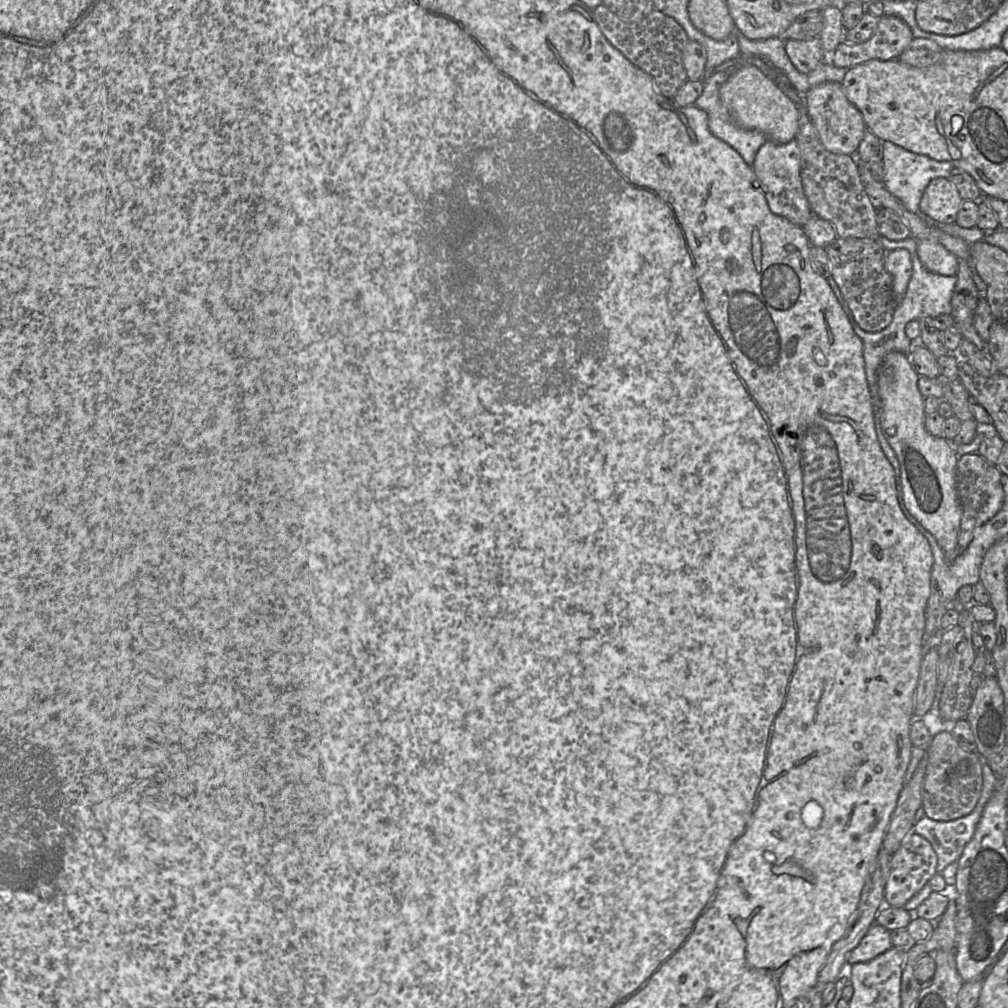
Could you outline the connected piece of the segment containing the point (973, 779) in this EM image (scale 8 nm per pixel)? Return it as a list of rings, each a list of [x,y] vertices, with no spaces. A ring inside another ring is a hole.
[[[950,726],[934,735],[927,747],[927,769],[922,787],[925,815],[937,821],[951,821],[971,813],[983,787],[983,761],[977,752],[967,751],[959,745]]]

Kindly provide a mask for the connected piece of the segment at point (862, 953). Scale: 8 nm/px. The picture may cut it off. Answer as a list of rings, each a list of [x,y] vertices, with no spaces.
[[[874,923],[860,943],[848,954],[848,962],[853,965],[858,962],[868,962],[889,950],[892,945],[891,931]]]

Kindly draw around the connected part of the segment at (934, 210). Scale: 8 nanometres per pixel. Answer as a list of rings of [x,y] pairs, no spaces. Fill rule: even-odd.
[[[938,177],[926,187],[920,209],[937,222],[956,223],[963,201],[956,185],[948,178]]]

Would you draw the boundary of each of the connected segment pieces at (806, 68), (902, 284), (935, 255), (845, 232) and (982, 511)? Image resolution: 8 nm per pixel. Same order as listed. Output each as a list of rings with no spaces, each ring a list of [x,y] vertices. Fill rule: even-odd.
[[[819,38],[786,40],[785,51],[796,69],[803,74],[812,72],[828,56]]]
[[[902,248],[886,252],[884,266],[892,277],[892,291],[897,307],[905,296],[912,276],[910,252]]]
[[[928,239],[919,240],[917,254],[928,271],[944,276],[956,276],[959,259],[942,244]]]
[[[751,59],[750,62],[770,78],[787,97],[799,105],[799,128],[794,138],[800,150],[803,191],[813,214],[831,222],[838,237],[876,240],[880,236],[876,222],[877,209],[866,193],[859,172],[859,162],[855,155],[834,154],[828,151],[820,142],[817,131],[803,106],[804,95],[799,94],[786,75],[768,61]]]
[[[967,453],[957,461],[957,494],[962,509],[958,549],[963,552],[973,540],[976,530],[993,518],[1002,508],[1004,489],[1002,472],[995,464],[988,462],[978,453]]]

